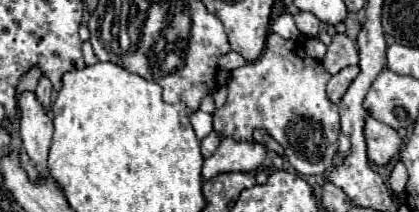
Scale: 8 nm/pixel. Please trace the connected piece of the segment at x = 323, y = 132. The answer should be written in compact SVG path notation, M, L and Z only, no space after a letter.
M270 33L264 55L230 73L226 103L214 113L214 131L234 141L252 141L252 133L264 129L284 147L290 165L300 175L324 173L334 163L340 131L338 107L326 97L330 77L320 61L308 57L306 51L302 55L296 41Z

